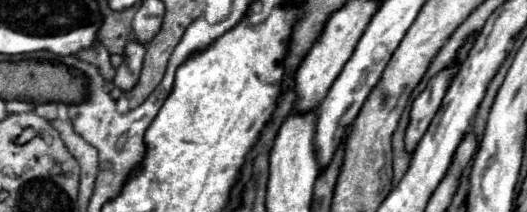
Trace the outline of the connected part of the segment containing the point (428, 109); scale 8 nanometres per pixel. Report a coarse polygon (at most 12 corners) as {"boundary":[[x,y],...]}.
{"boundary":[[470,34],[458,60],[440,70],[412,102],[404,136],[408,154],[416,150],[442,104],[460,64],[478,34]]}

